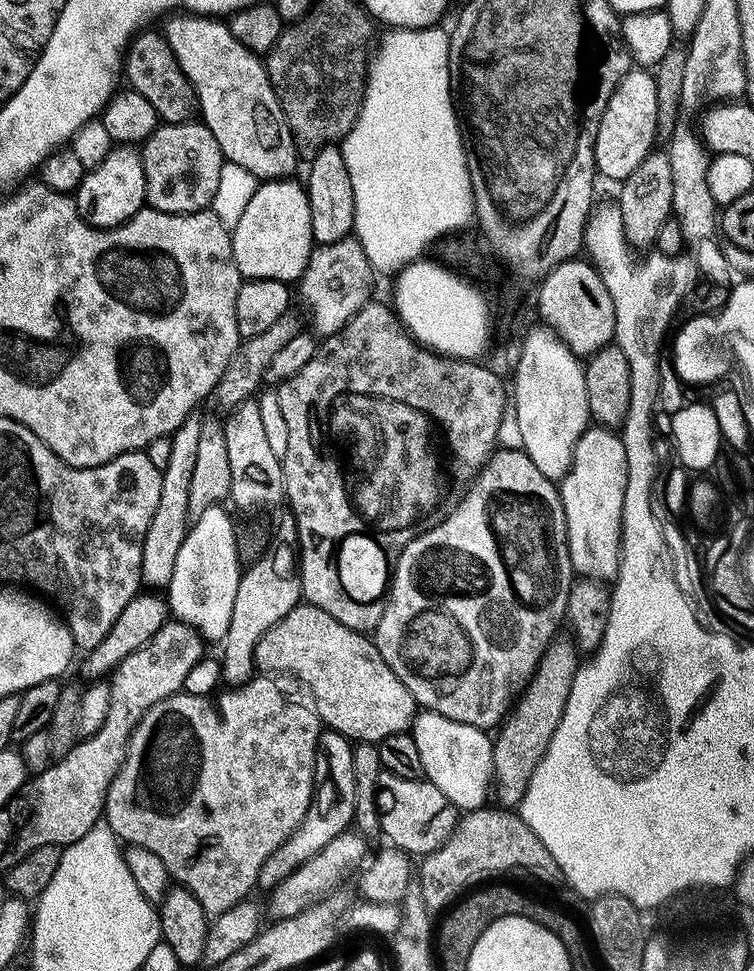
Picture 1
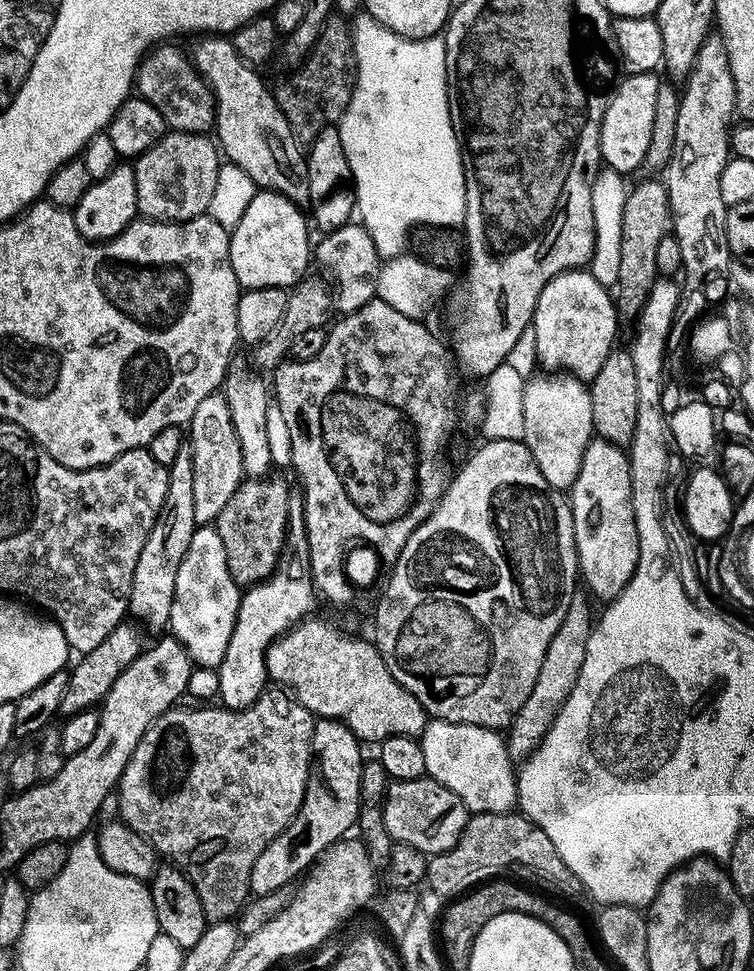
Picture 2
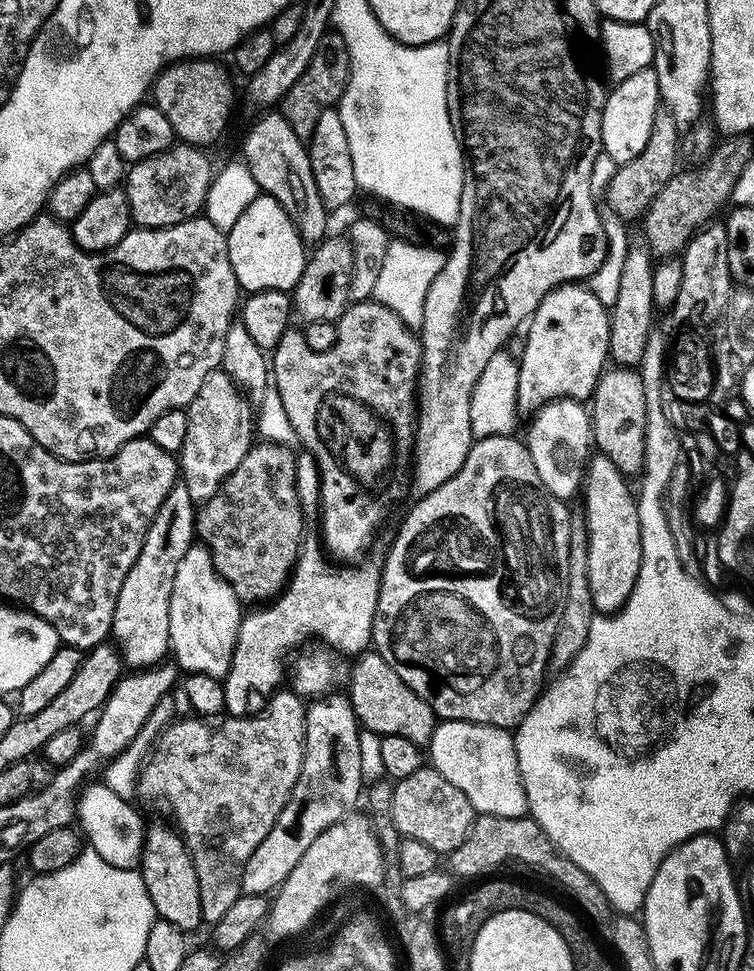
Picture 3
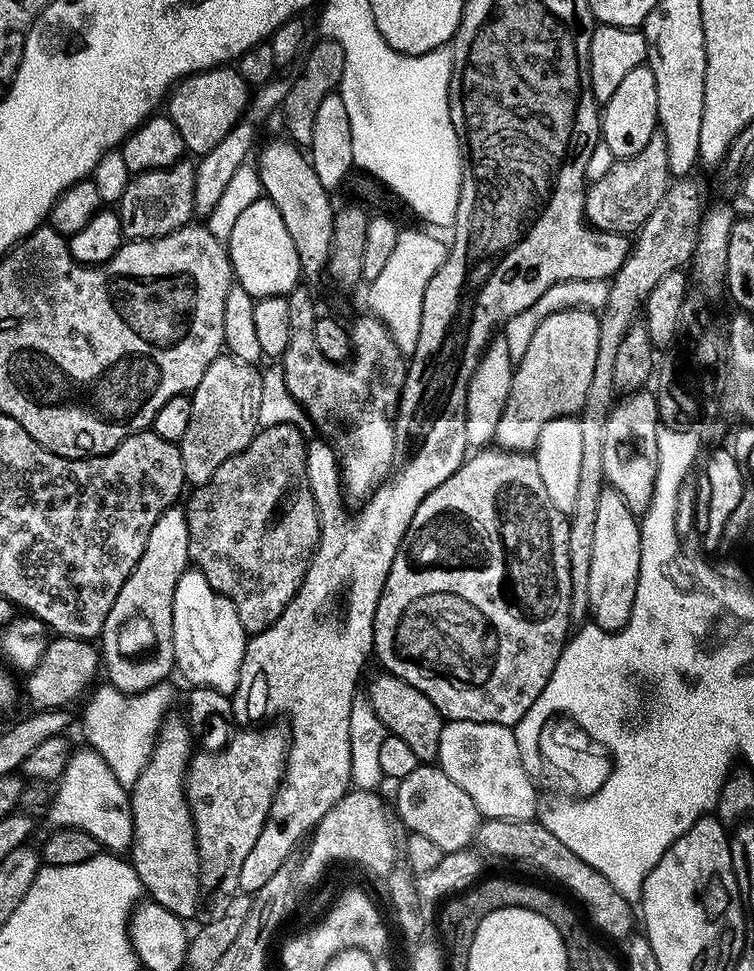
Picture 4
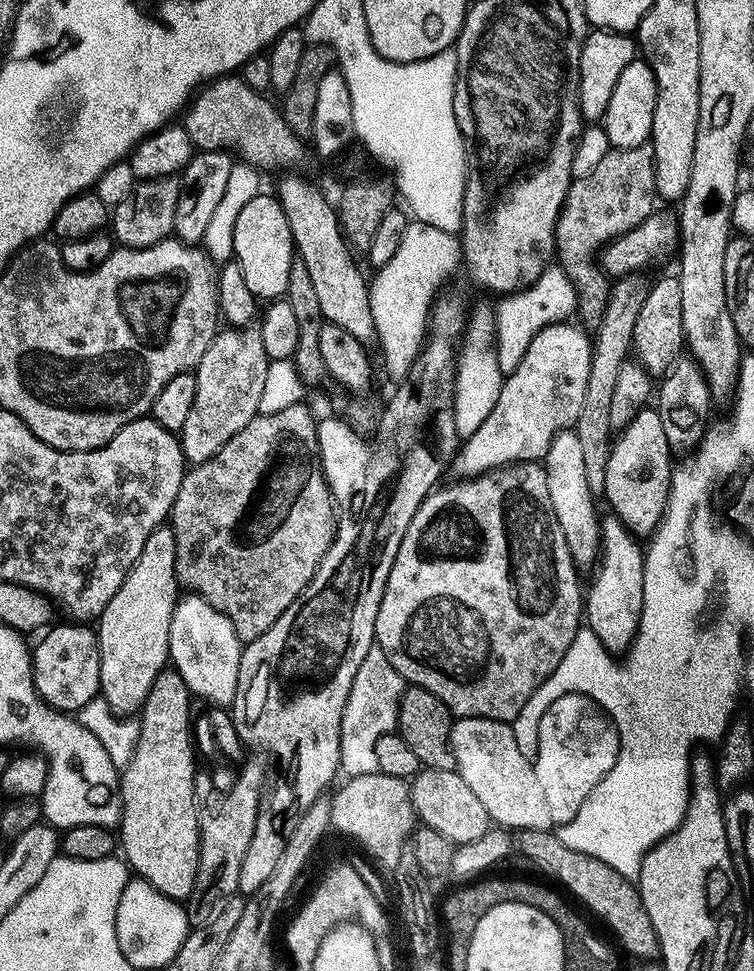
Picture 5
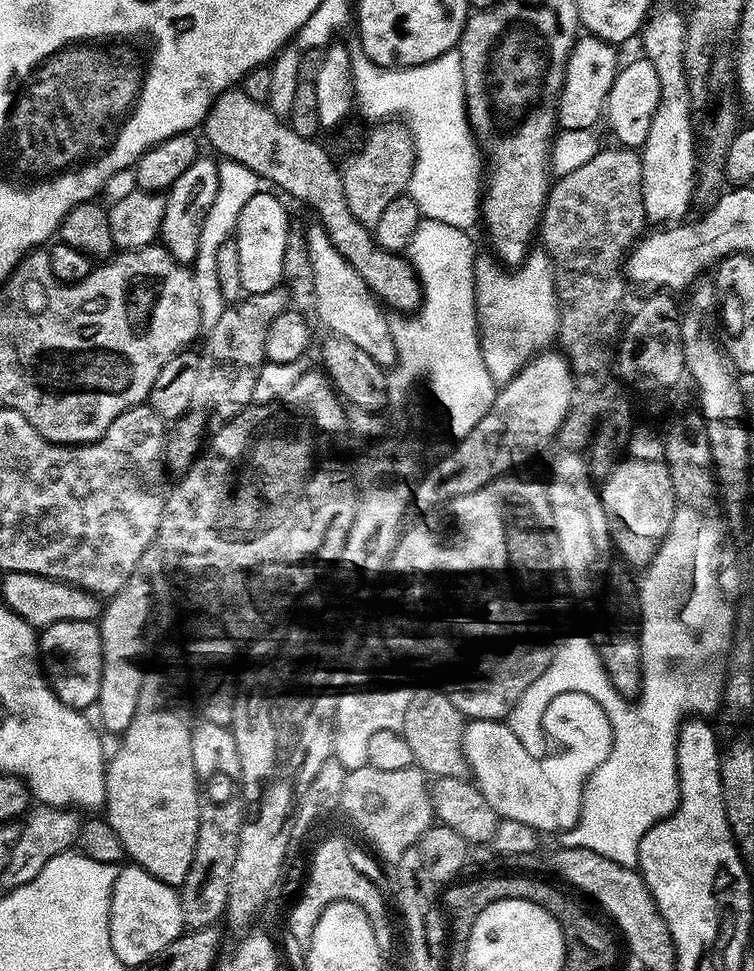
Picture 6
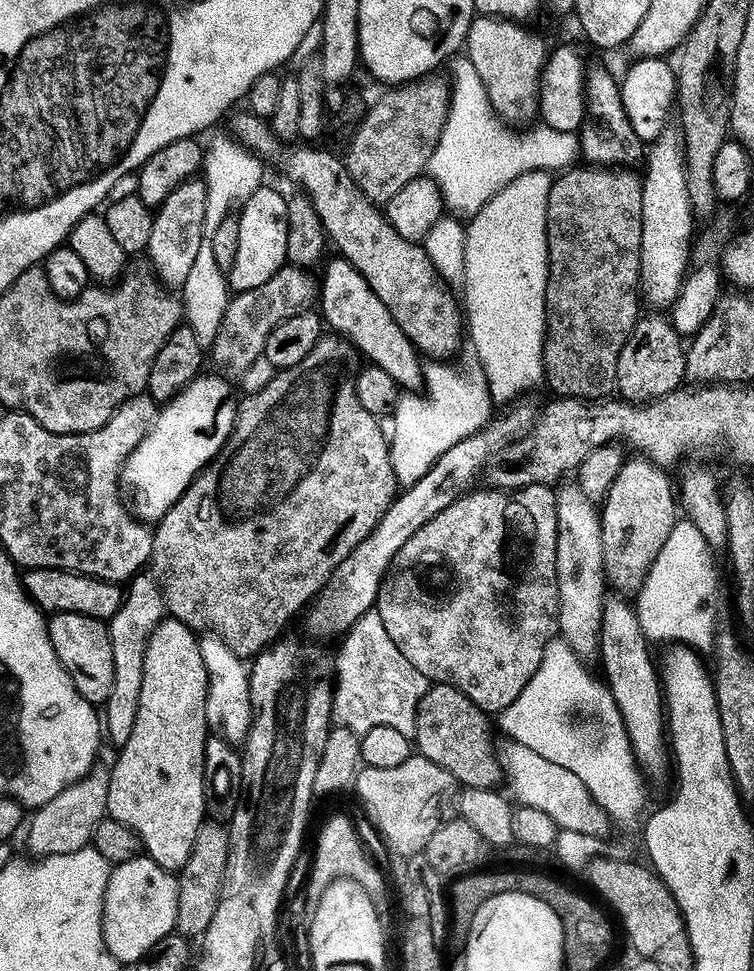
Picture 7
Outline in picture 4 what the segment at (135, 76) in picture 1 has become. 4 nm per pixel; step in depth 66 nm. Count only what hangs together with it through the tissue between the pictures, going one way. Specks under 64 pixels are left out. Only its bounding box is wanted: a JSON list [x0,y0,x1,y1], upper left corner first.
[166,66,250,157]

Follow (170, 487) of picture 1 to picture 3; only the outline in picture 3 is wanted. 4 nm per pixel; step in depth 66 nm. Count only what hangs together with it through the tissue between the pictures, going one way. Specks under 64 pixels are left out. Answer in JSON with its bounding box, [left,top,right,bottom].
[111,482,197,670]

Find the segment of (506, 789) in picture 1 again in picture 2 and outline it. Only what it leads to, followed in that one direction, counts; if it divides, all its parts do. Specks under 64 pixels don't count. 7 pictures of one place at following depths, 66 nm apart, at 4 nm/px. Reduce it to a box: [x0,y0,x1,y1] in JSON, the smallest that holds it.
[506,591,594,761]

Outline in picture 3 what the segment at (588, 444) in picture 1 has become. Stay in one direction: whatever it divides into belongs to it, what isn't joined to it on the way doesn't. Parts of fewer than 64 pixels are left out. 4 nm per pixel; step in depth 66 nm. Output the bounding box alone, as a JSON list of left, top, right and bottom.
[582,454,642,614]

